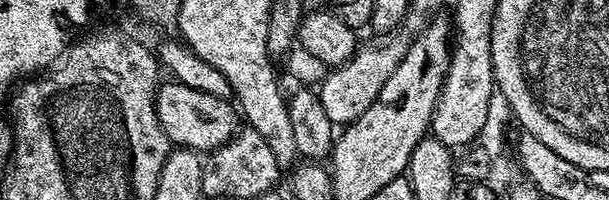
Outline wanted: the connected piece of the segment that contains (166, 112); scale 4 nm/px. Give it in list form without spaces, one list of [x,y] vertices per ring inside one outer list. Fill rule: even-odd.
[[[162,83],[157,89],[157,117],[170,145],[208,154],[226,144],[239,128],[239,112],[224,96],[203,94],[191,86]],[[233,107],[233,108],[232,108]],[[238,120],[238,124],[237,124]]]

